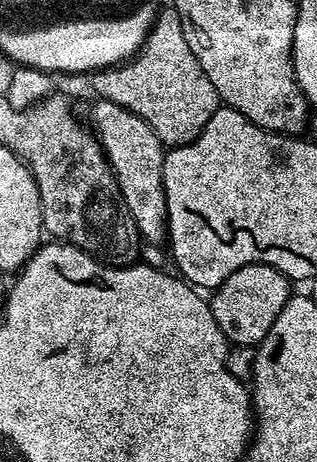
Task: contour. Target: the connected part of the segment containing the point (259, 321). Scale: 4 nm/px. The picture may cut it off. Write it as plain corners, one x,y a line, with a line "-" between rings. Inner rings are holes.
250,264
241,266
241,270
233,270
229,278
221,287
214,289
210,293
209,303
213,310
213,318
217,318
217,326
221,326
224,336
232,345
252,345
257,346
269,334
273,322
277,322
277,314
285,306
285,302
293,295
292,281
287,279
285,274
281,274
279,269
268,264

